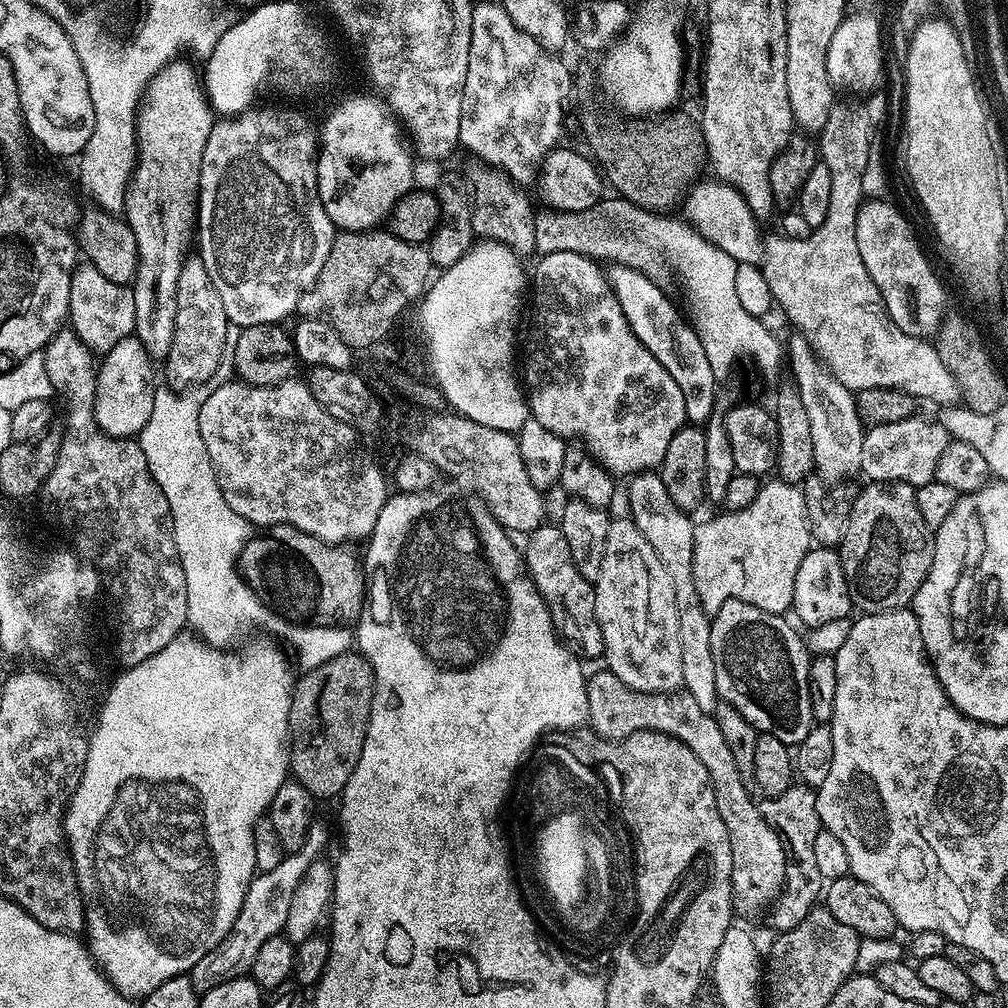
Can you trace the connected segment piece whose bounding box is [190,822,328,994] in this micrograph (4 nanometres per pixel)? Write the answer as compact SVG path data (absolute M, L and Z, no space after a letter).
M320 822L313 823L312 829L308 831L306 842L297 852L290 852L285 855L274 870L266 870L252 877L246 890L244 908L238 914L230 934L206 958L200 959L193 966L190 973L192 989L197 994L203 994L214 990L214 986L222 986L224 982L236 980L240 976L248 976L252 971L254 958L258 958L258 950L270 938L281 935L286 922L286 913L290 910L290 898L294 898L294 890L306 874L309 866L321 855L324 843L328 840L328 832L320 825Z

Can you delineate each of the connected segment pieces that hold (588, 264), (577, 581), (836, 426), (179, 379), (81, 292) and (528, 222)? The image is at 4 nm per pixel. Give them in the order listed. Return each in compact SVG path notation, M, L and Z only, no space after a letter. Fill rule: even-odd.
M574 252L541 255L536 261L538 261L536 273L533 276L531 273L530 276L530 304L533 304L532 341L528 344L528 357L525 360L523 357L522 360L522 380L526 385L526 399L531 419L542 422L542 426L546 426L546 430L564 437L565 441L579 441L588 455L613 477L631 478L639 476L643 472L659 469L662 458L666 458L666 450L670 450L670 442L674 438L674 434L678 434L678 430L685 427L686 424L686 402L682 398L682 390L678 390L678 386L665 366L662 366L662 363L650 354L650 350L635 337L622 312L622 306L619 305L619 300L615 296L615 290L612 289L609 277L597 261Z
M545 522L527 533L526 540L528 545L522 548L524 565L538 594L542 594L557 633L566 641L569 651L584 658L604 655L604 639L594 610L596 590L593 581L578 574L578 566L574 566L574 558L570 558L570 542L566 542L566 534L562 534L555 523Z
M792 334L788 344L786 340L786 354L790 356L792 370L796 374L794 383L799 389L802 403L806 406L806 413L810 416L811 437L814 442L815 475L824 480L836 484L839 480L848 480L851 476L860 476L864 466L864 434L866 426L858 418L856 398L852 391L842 382L838 382L821 364L820 359L812 352L812 347L806 342L806 338L799 334Z
M199 255L187 257L180 271L176 313L174 314L174 338L170 342L170 354L163 360L167 387L173 390L191 390L199 384L207 384L218 362L222 362L222 350L226 346L226 330L230 327L222 298L206 274L206 266Z
M87 262L77 263L70 278L70 327L83 344L94 354L109 352L122 338L133 335L136 330L134 318L134 294L127 284L110 282L102 270Z
M472 162L466 179L472 198L472 235L482 240L493 240L504 244L521 258L535 253L535 216L536 212L528 201L525 189L517 185L511 176L493 164Z

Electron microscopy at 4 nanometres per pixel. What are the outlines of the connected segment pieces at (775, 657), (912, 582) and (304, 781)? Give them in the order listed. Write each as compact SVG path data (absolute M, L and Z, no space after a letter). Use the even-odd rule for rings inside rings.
M727 600L711 617L710 650L714 654L714 682L716 694L721 701L733 704L755 726L757 733L774 734L778 742L789 746L801 744L810 734L812 718L812 683L810 666L812 660L803 635L799 636L784 621L783 615L763 612L758 606L750 606L741 600Z
M865 483L865 488L856 496L847 509L847 524L844 536L838 545L842 570L850 590L853 605L861 613L889 612L895 608L908 608L912 599L918 594L930 562L934 562L936 537L934 530L922 522L916 505L916 489L908 484Z
M356 650L338 654L338 658L330 658L330 662L317 668L309 668L303 674L305 676L301 680L299 677L292 689L288 715L290 772L299 784L310 790L313 798L320 799L321 796L322 799L328 800L331 796L336 798L343 793L346 782L350 782L350 774L354 774L354 766L358 766L374 702L376 675L368 659Z

